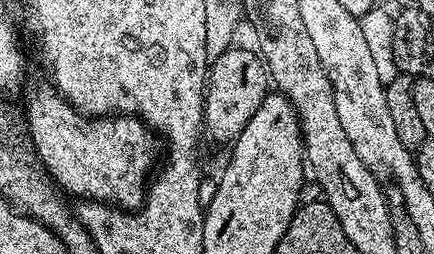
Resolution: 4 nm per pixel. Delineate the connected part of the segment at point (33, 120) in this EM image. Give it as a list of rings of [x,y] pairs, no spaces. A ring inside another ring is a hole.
[[[44,81],[27,91],[25,131],[56,188],[76,195],[76,200],[110,203],[124,211],[133,211],[143,204],[149,176],[156,170],[161,155],[161,143],[156,132],[138,115],[112,113],[88,117],[76,111],[50,82]]]

